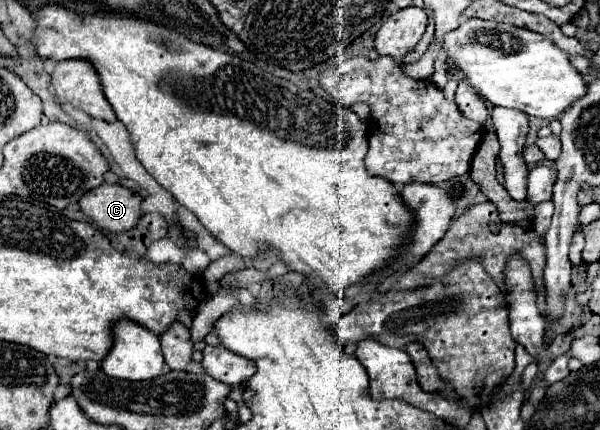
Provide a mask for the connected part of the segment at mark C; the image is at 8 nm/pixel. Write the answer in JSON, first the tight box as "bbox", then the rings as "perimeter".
{"bbox":[80,184,142,232],"perimeter":[[[102,184],[86,192],[80,200],[82,212],[106,232],[128,232],[140,216],[142,196],[120,184]]]}

